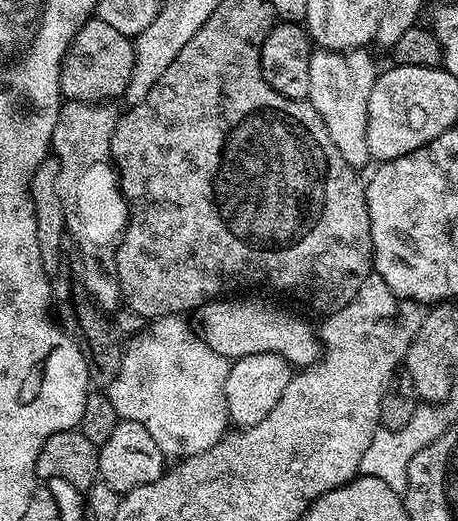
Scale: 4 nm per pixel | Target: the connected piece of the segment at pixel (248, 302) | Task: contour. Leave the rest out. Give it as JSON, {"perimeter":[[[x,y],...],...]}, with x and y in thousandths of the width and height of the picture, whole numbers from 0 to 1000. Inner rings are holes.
{"perimeter":[[[520,562],[509,570],[461,574],[432,591],[428,610],[441,653],[504,693],[550,678],[603,678],[620,685],[635,706],[657,708],[699,687],[699,651],[688,630],[683,635],[655,607],[640,605],[629,591],[590,574],[570,574],[563,562]]]}

